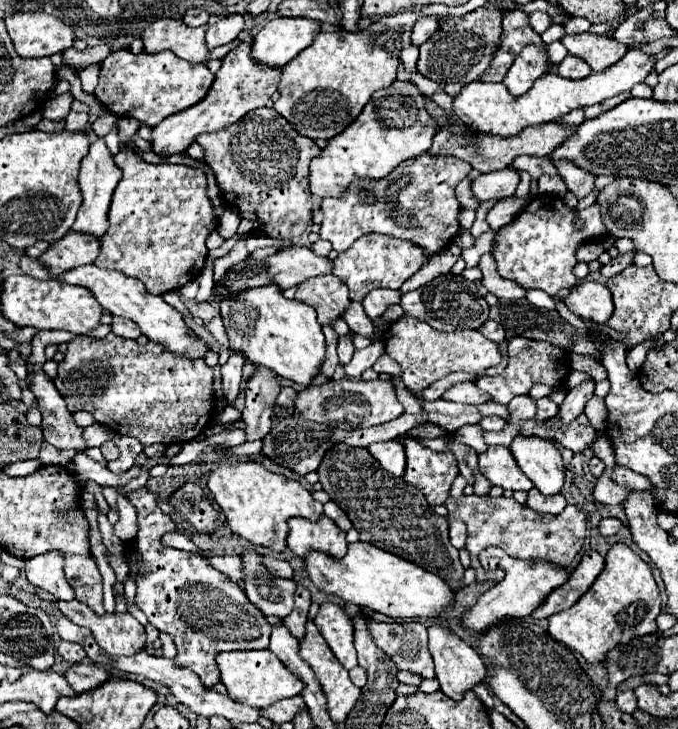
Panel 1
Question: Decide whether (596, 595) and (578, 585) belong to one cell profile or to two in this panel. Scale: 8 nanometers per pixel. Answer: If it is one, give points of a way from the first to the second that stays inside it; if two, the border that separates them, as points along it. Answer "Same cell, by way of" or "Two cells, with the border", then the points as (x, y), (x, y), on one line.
Two cells, with the border (573, 605), (582, 598), (582, 595), (596, 581), (596, 577), (600, 575)

